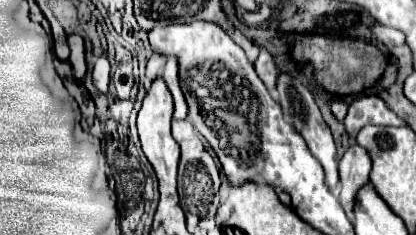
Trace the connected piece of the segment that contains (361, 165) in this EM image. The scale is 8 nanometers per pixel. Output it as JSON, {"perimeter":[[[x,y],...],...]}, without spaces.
{"perimeter":[[[352,145],[340,161],[340,205],[348,219],[354,219],[354,205],[358,191],[369,181],[370,157],[360,145]]]}

